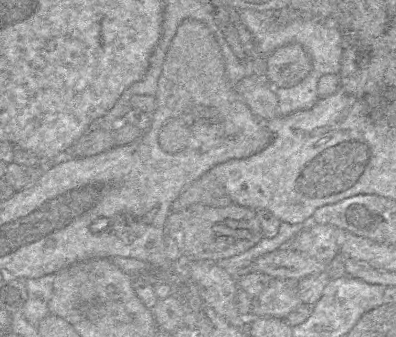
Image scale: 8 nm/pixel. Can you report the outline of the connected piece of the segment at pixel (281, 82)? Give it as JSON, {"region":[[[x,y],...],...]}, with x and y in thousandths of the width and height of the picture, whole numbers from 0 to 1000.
{"region":[[[750,128],[705,139],[672,178],[672,231],[692,261],[732,261],[760,243],[785,211],[788,181]]]}

